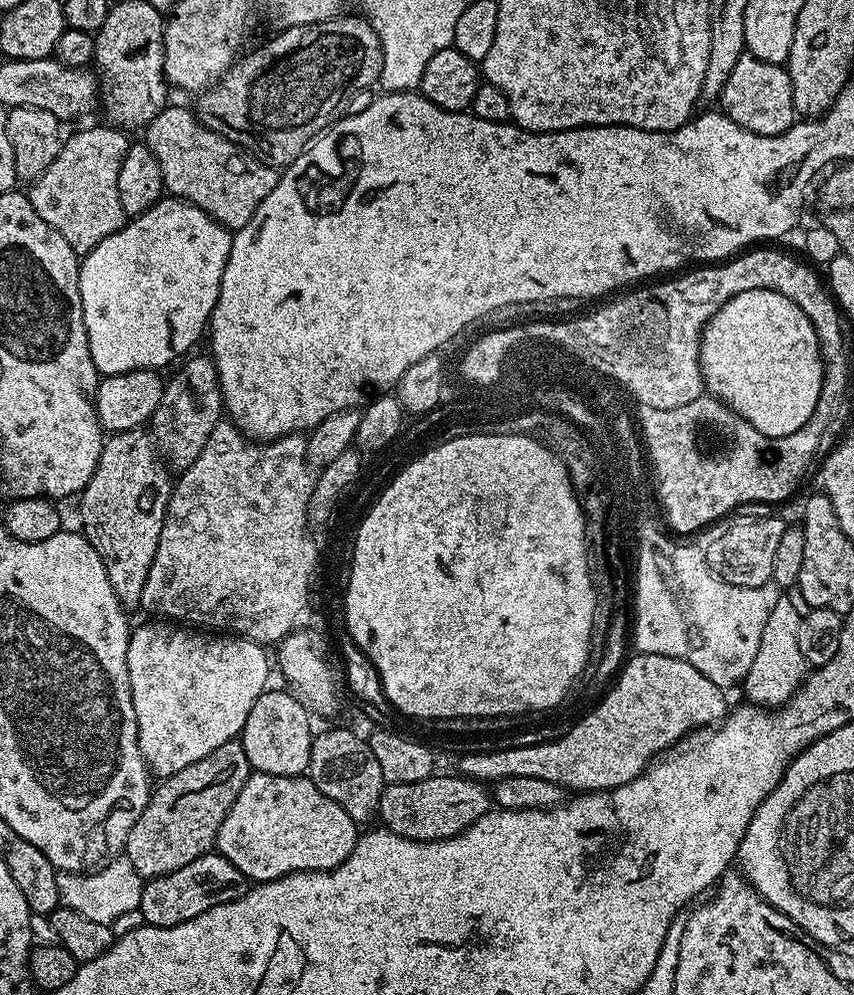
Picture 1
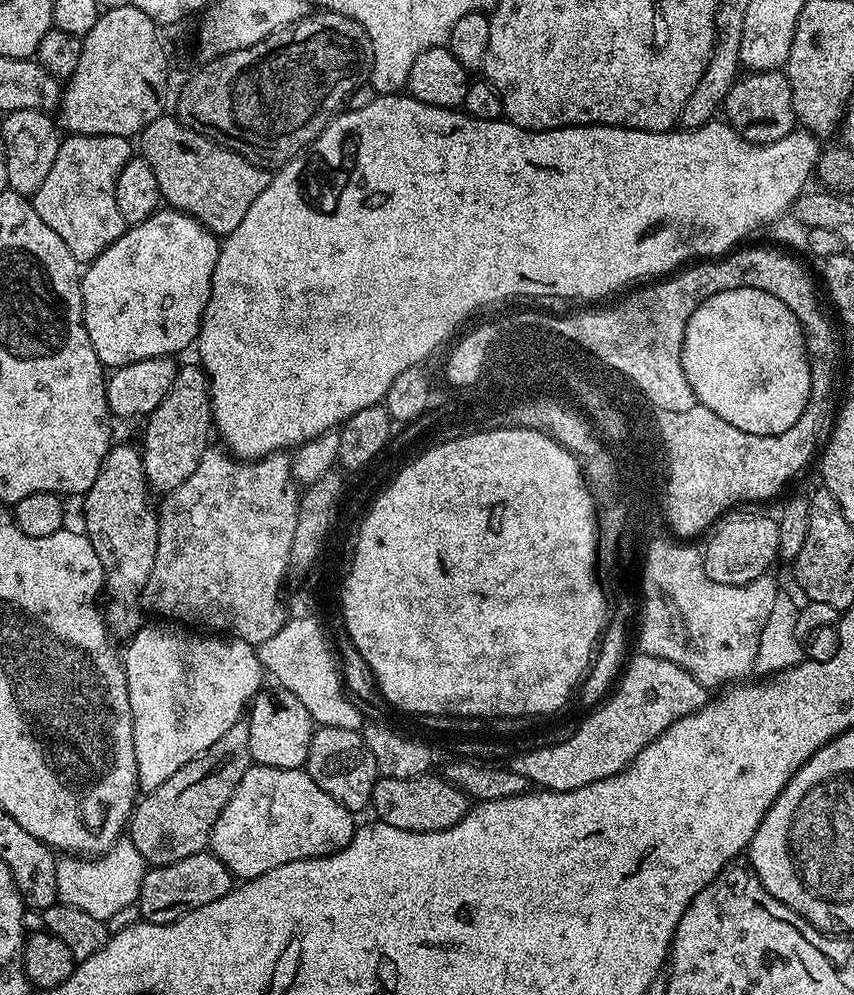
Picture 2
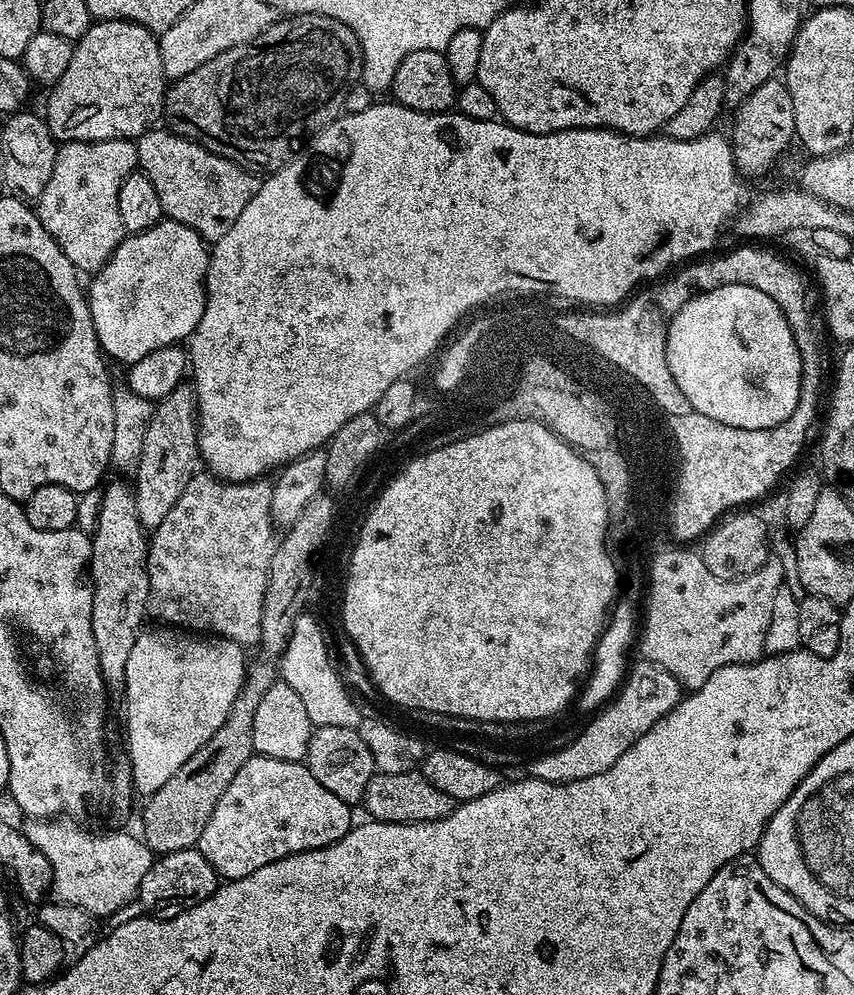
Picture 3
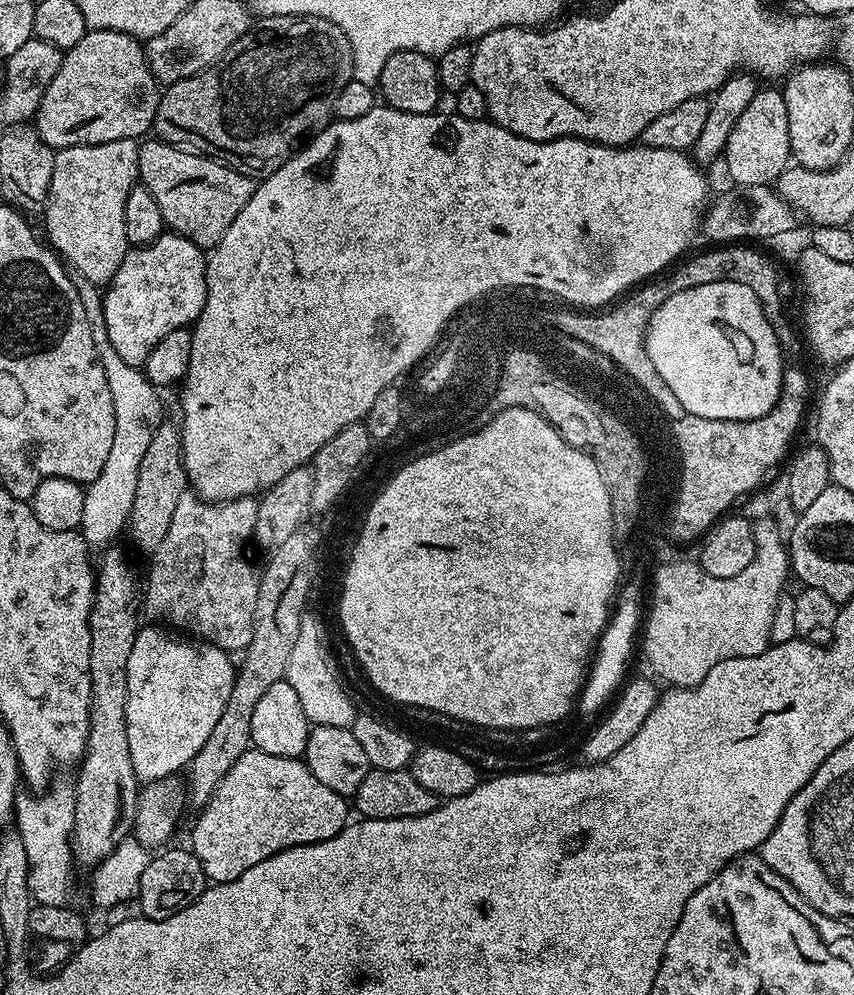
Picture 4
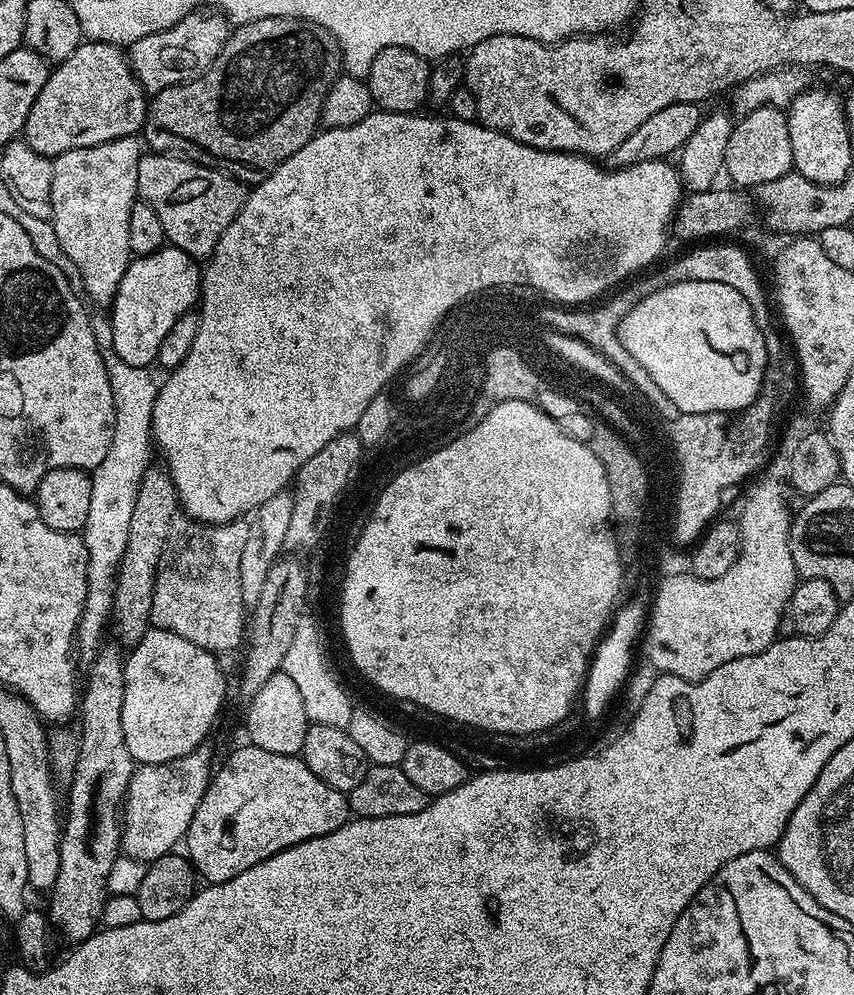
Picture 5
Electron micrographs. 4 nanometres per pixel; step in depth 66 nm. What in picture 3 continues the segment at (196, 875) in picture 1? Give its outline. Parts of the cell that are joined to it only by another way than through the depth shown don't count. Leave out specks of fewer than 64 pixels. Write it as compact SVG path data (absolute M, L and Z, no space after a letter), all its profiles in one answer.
M199 847L166 852L157 855L150 870L146 870L146 878L142 878L138 903L147 915L158 920L169 920L190 910L190 906L198 906L198 902L206 902L206 898L210 898L210 894L214 894L217 887L218 877L214 866L206 862Z

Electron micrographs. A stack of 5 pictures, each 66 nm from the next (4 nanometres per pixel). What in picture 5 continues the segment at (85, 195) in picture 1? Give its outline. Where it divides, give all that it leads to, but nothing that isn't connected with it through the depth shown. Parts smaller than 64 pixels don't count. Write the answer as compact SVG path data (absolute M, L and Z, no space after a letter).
M123 136L117 140L110 142L102 142L98 146L90 146L89 148L79 148L78 150L70 150L63 152L62 155L52 160L52 169L54 170L54 182L50 186L50 194L52 195L52 225L54 226L54 234L58 234L58 242L62 246L62 250L66 250L67 256L78 266L79 272L82 274L83 280L88 280L85 286L85 297L89 301L93 300L96 306L111 305L112 299L118 294L118 286L122 282L122 274L126 274L129 264L133 260L132 251L130 250L130 210L132 206L138 202L136 191L138 190L138 162L142 155L142 144L136 136Z

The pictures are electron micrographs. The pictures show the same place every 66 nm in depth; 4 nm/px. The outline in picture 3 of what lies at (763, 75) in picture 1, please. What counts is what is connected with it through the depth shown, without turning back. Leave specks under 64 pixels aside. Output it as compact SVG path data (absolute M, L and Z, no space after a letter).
M783 79L767 80L743 102L735 105L734 112L736 117L732 120L730 143L737 169L745 177L752 176L755 172L766 171L787 150L788 143L793 143L796 135L794 102L790 102L790 90Z

